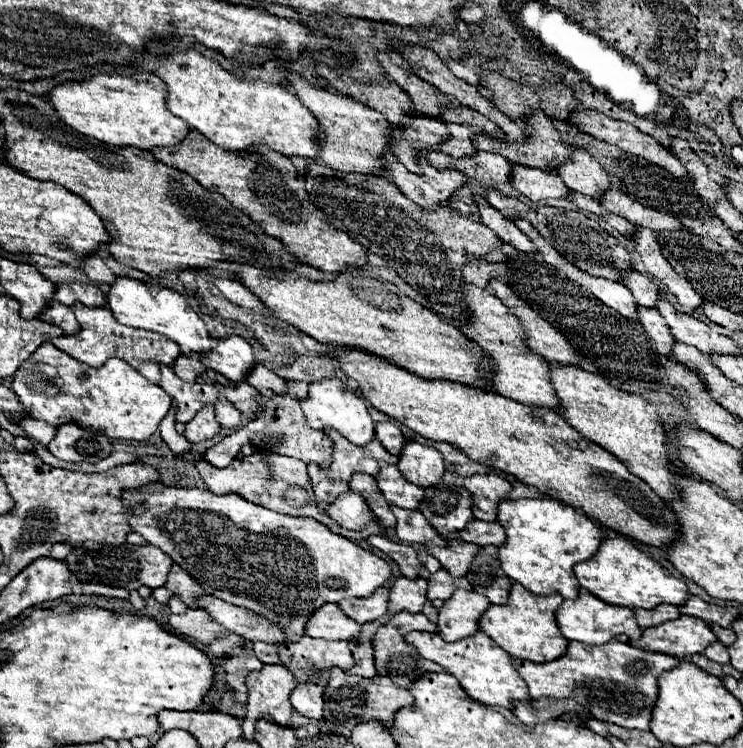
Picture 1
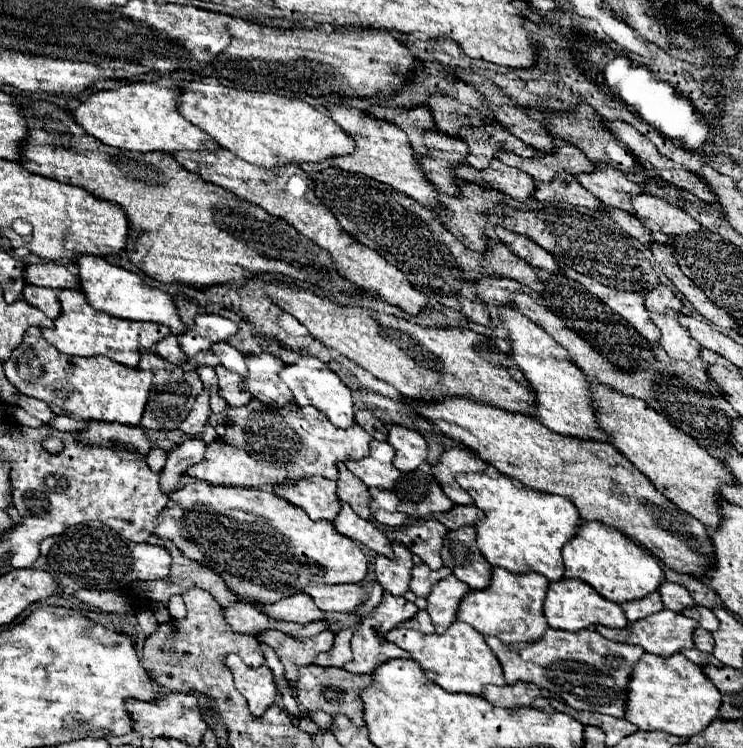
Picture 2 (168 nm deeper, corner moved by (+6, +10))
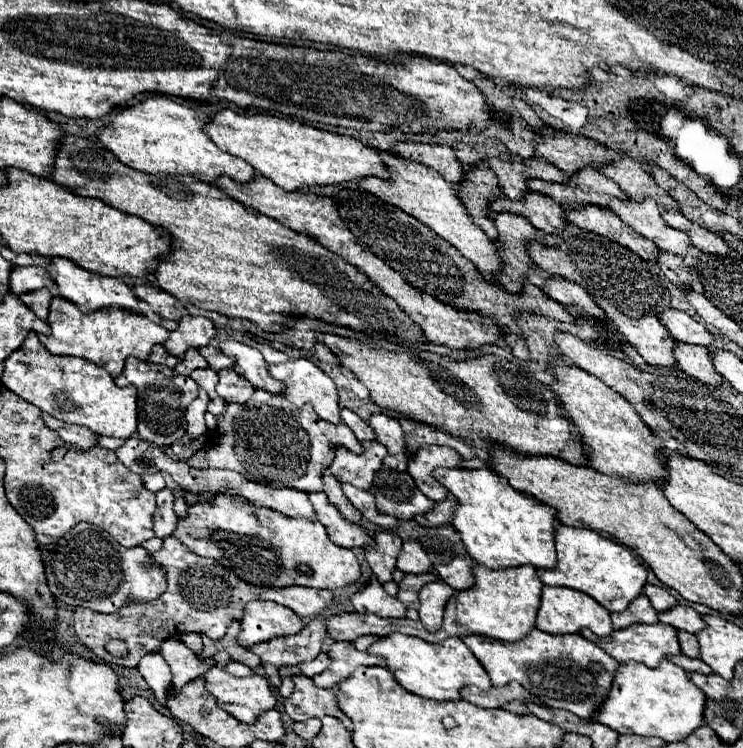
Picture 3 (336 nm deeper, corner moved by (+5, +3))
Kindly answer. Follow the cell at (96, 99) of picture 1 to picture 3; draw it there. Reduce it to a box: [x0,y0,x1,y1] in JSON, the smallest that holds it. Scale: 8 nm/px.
[98,96,254,184]

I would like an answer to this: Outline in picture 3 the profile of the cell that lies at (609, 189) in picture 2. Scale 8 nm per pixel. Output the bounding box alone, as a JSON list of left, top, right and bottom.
[612,200,692,258]

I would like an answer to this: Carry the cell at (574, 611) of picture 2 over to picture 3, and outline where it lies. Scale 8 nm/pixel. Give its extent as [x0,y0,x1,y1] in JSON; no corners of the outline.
[536,586,612,636]

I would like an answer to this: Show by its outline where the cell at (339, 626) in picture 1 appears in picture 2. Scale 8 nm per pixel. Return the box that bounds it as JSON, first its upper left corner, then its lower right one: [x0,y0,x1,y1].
[261,593,327,625]

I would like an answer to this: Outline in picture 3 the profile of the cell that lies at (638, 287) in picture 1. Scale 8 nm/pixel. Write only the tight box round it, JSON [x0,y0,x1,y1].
[660,308,714,346]

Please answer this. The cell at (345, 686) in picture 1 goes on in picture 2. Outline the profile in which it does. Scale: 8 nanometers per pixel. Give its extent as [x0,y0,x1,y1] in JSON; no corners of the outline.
[295,665,373,727]

